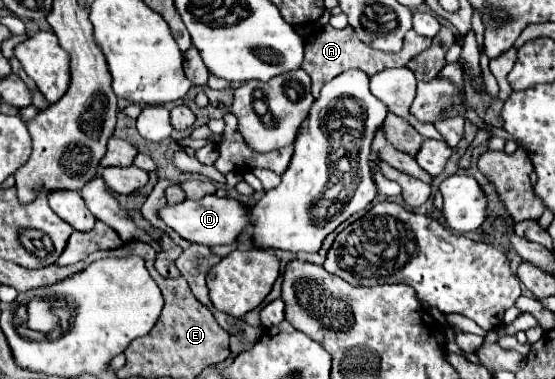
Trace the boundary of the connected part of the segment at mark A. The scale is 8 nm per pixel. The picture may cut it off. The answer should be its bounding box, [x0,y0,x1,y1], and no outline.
[303,25,431,97]

